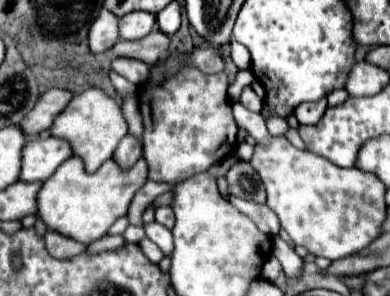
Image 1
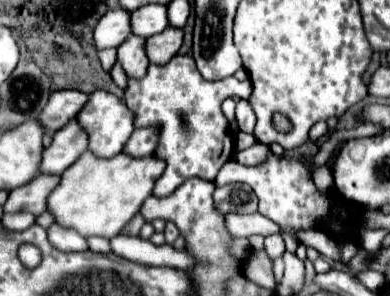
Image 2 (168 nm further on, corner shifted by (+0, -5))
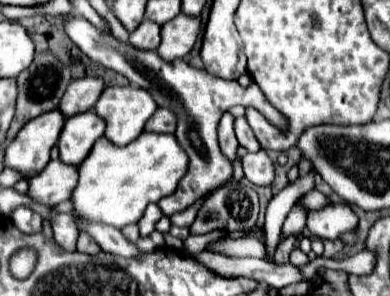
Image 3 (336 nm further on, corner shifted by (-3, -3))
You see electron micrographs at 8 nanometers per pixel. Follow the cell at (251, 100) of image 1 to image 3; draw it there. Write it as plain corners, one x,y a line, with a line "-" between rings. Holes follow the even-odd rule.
239,116
239,118
235,118
235,134
237,134
237,140
239,140
239,144
241,144
241,146
245,146
249,152
257,152
257,150
261,148
245,116

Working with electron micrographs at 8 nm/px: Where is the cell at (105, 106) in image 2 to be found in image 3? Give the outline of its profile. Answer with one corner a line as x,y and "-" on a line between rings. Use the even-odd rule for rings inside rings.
129,84
105,88
93,110
105,120
105,138
115,146
125,146
143,132
157,104
147,90

